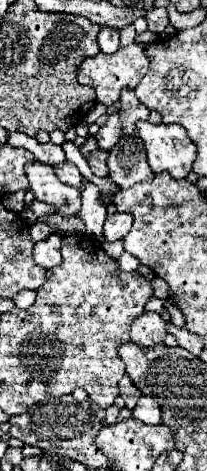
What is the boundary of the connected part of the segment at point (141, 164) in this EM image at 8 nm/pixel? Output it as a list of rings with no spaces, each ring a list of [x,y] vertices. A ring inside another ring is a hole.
[[[122,136],[116,146],[110,150],[108,156],[108,170],[110,178],[120,186],[128,188],[144,180],[152,180],[154,172],[146,162],[146,148],[140,136]]]

